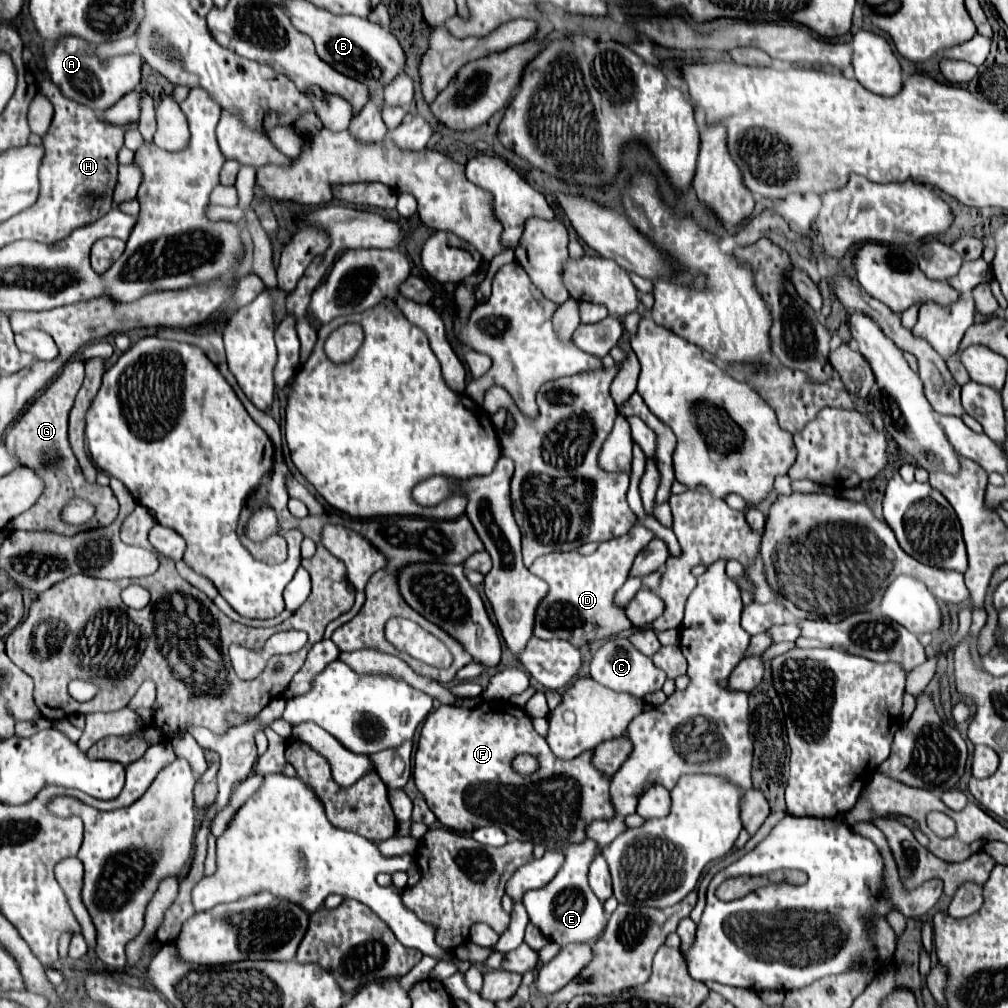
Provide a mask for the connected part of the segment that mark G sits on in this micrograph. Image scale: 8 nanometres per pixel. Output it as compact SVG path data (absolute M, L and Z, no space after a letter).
M71 358L71 362L63 366L63 370L47 386L47 390L33 400L33 404L25 410L25 414L5 430L7 446L11 450L17 450L17 456L21 458L21 462L37 470L45 480L45 490L41 498L35 502L35 506L29 508L25 514L11 520L13 530L53 530L67 536L79 533L77 527L69 526L61 518L63 508L73 498L83 498L93 502L95 506L95 516L91 519L93 522L113 522L113 518L117 518L119 506L111 488L85 482L81 468L77 464L77 458L67 440L67 418L81 384L83 384L83 360Z

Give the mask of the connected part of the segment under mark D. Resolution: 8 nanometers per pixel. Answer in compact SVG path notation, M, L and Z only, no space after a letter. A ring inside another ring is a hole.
M635 524L625 536L601 542L599 548L589 556L583 556L579 552L553 552L537 558L529 570L549 584L549 594L537 610L535 636L541 640L561 638L573 642L575 646L581 646L593 640L607 640L635 630L625 610L615 604L615 592L629 578L635 556L653 538L655 534L649 528Z

